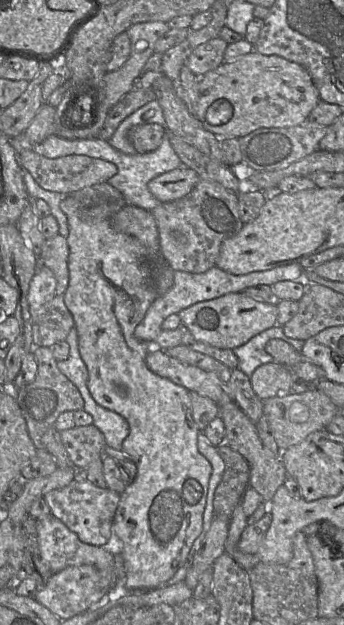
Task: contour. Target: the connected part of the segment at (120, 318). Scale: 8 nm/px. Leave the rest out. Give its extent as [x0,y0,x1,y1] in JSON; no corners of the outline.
[60,195,212,591]

